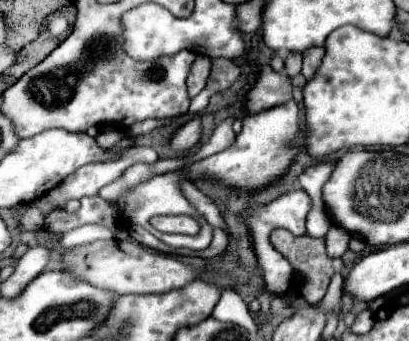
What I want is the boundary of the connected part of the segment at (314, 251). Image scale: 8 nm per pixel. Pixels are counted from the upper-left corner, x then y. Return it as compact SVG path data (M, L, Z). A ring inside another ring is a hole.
M276 229L270 237L272 245L294 265L294 273L298 279L302 279L304 283L298 287L300 295L306 299L306 303L318 303L322 301L322 297L326 295L328 283L332 279L334 273L340 273L342 269L342 259L330 259L326 255L326 247L324 247L324 239L314 239L310 235L302 235L302 237L294 237L290 231L286 229Z

